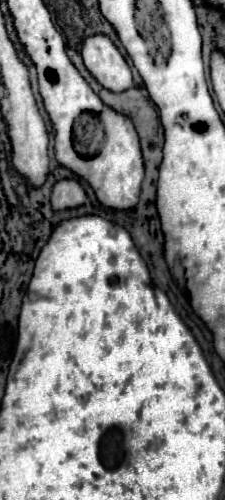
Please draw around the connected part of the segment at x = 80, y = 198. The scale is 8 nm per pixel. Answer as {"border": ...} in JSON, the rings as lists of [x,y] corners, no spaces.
{"border":[[[63,178],[55,182],[53,194],[51,194],[51,204],[53,210],[65,210],[65,208],[75,208],[85,202],[85,188],[79,180],[75,178]]]}

